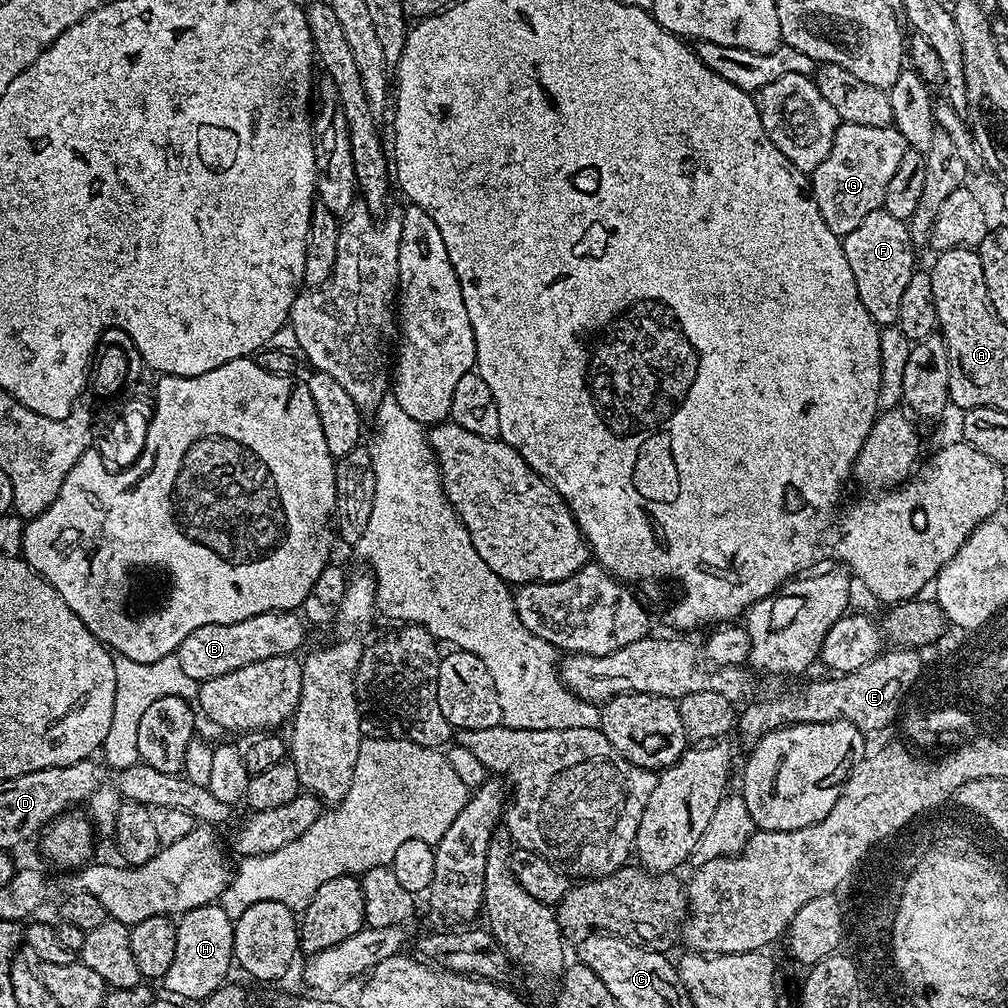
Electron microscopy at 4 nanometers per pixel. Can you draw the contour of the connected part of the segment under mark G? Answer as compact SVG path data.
M841 123L840 129L834 134L834 142L830 146L830 154L810 174L810 195L822 214L822 222L830 226L835 236L843 237L855 230L866 218L866 214L881 211L886 198L886 186L890 186L890 178L894 178L894 170L898 170L898 162L902 162L902 154L906 145L902 134L894 126L858 126L857 124Z

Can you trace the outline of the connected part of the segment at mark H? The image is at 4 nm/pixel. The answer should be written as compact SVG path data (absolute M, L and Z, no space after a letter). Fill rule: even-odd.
M219 903L196 907L183 913L176 925L174 961L164 975L162 986L179 999L202 1002L223 987L234 964L234 922Z

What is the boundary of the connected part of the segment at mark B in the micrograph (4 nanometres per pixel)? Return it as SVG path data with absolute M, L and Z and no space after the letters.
M299 611L263 612L254 618L229 624L207 624L198 626L186 634L182 646L174 653L182 671L197 682L218 678L218 674L230 674L241 666L250 666L250 662L262 662L262 658L278 658L299 653L304 644L306 621Z

